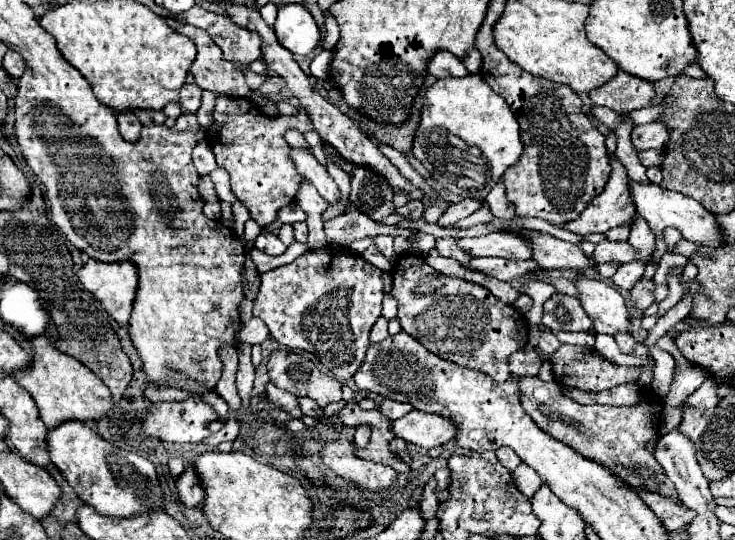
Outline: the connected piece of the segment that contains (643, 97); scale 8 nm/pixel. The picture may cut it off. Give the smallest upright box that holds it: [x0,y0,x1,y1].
[588,71,654,115]

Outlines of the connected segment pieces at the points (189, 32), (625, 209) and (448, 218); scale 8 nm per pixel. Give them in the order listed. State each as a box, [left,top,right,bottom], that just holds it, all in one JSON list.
[[176,23,250,97],[560,157,638,235],[438,199,482,227]]

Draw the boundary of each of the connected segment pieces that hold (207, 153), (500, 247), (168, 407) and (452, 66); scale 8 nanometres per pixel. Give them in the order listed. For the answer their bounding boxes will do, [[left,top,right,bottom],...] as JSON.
[[192,143,216,175],[456,231,532,259],[140,397,218,443],[428,51,468,79]]

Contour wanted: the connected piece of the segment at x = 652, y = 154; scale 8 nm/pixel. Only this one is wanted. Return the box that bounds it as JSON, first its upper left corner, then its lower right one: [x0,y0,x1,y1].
[638,149,664,169]

